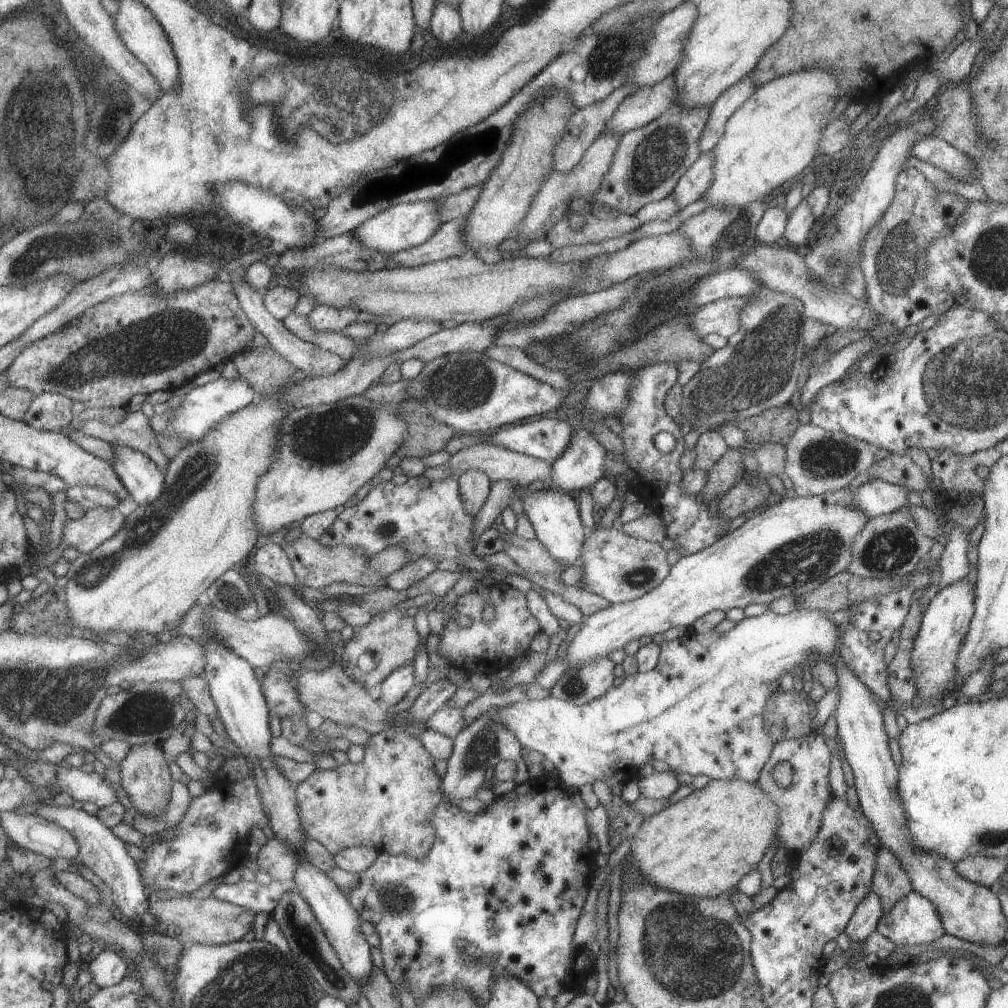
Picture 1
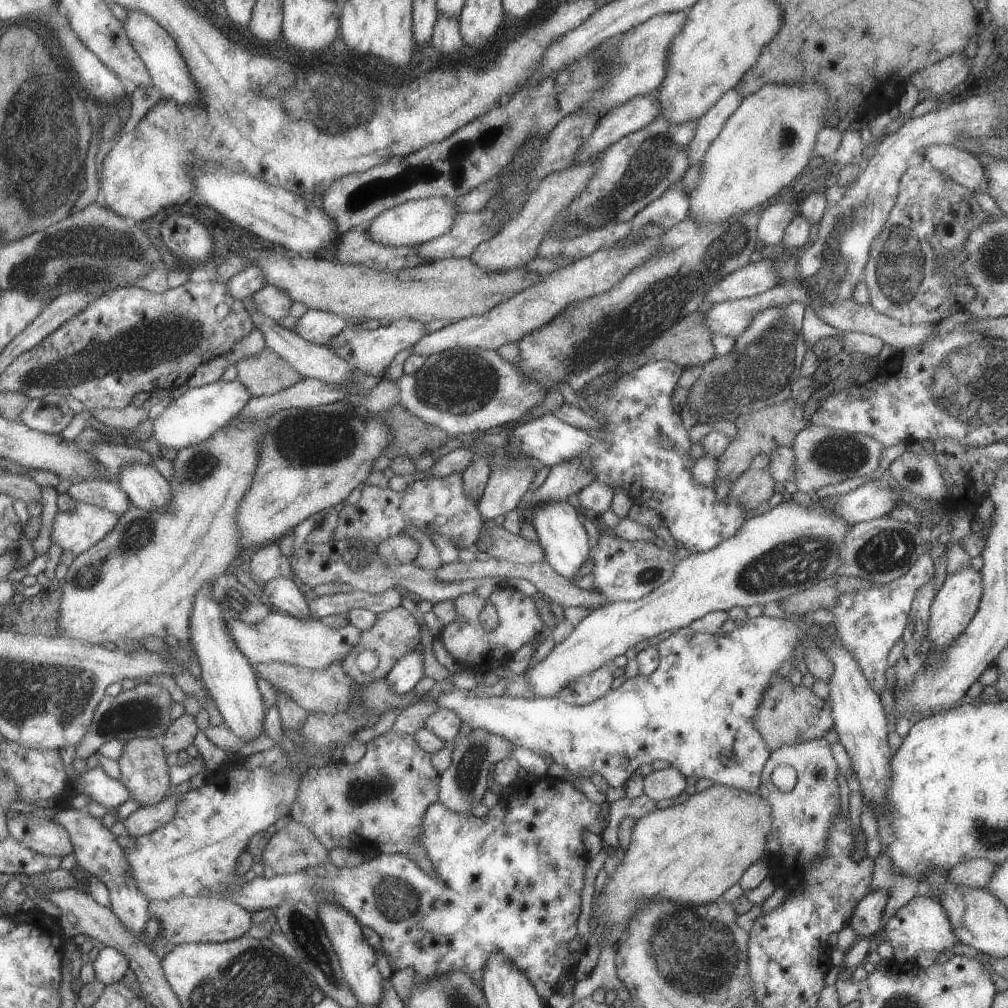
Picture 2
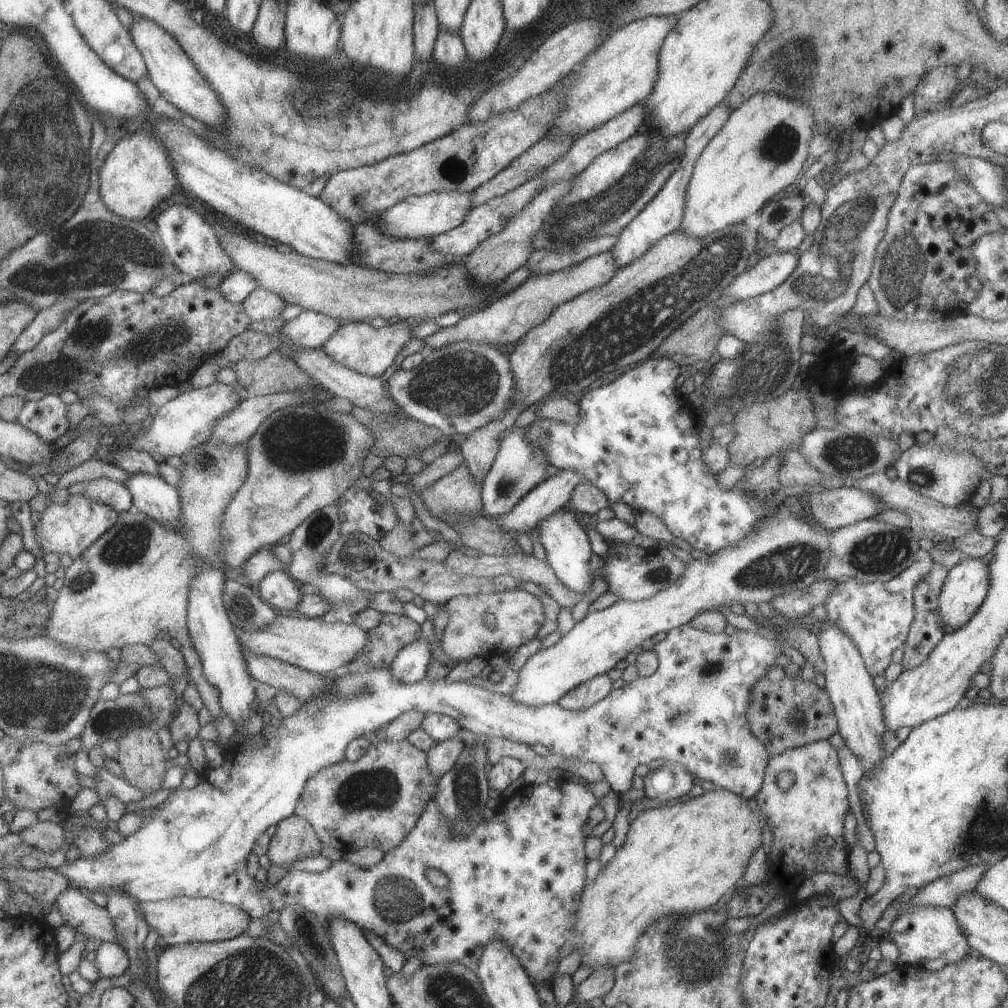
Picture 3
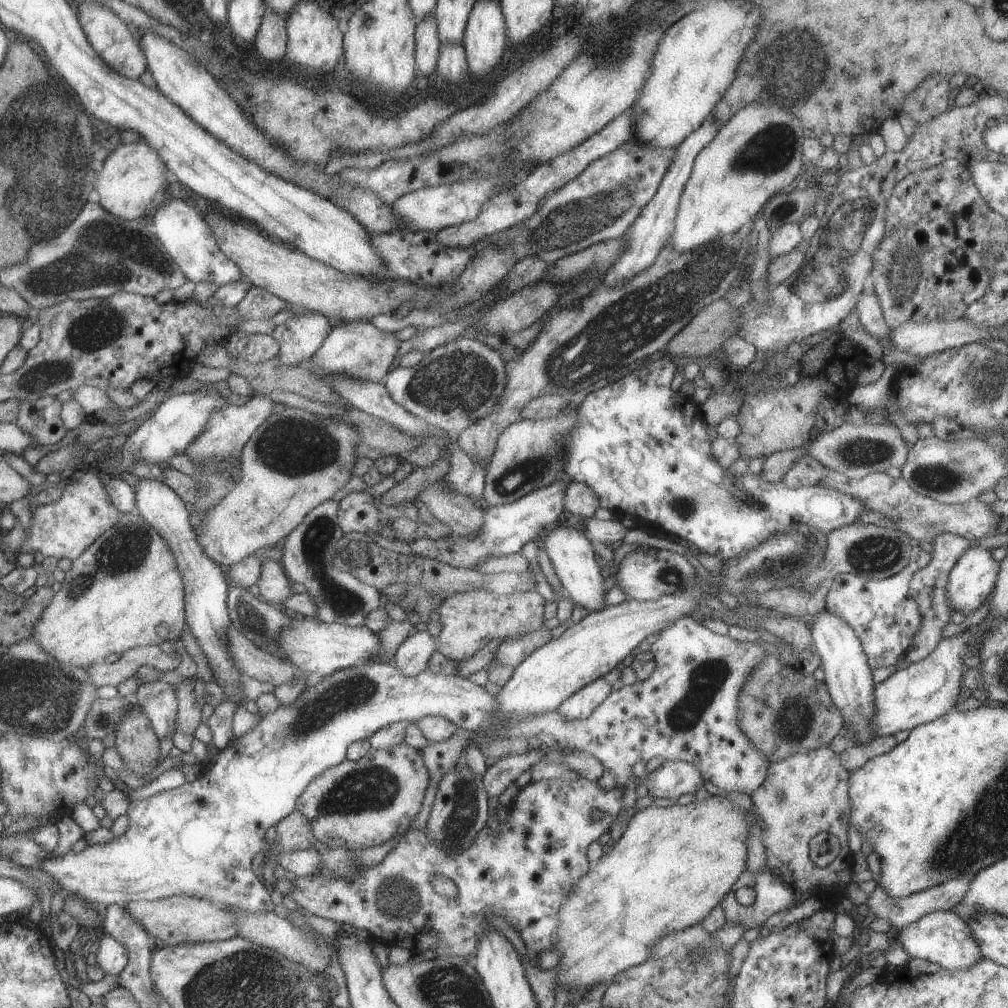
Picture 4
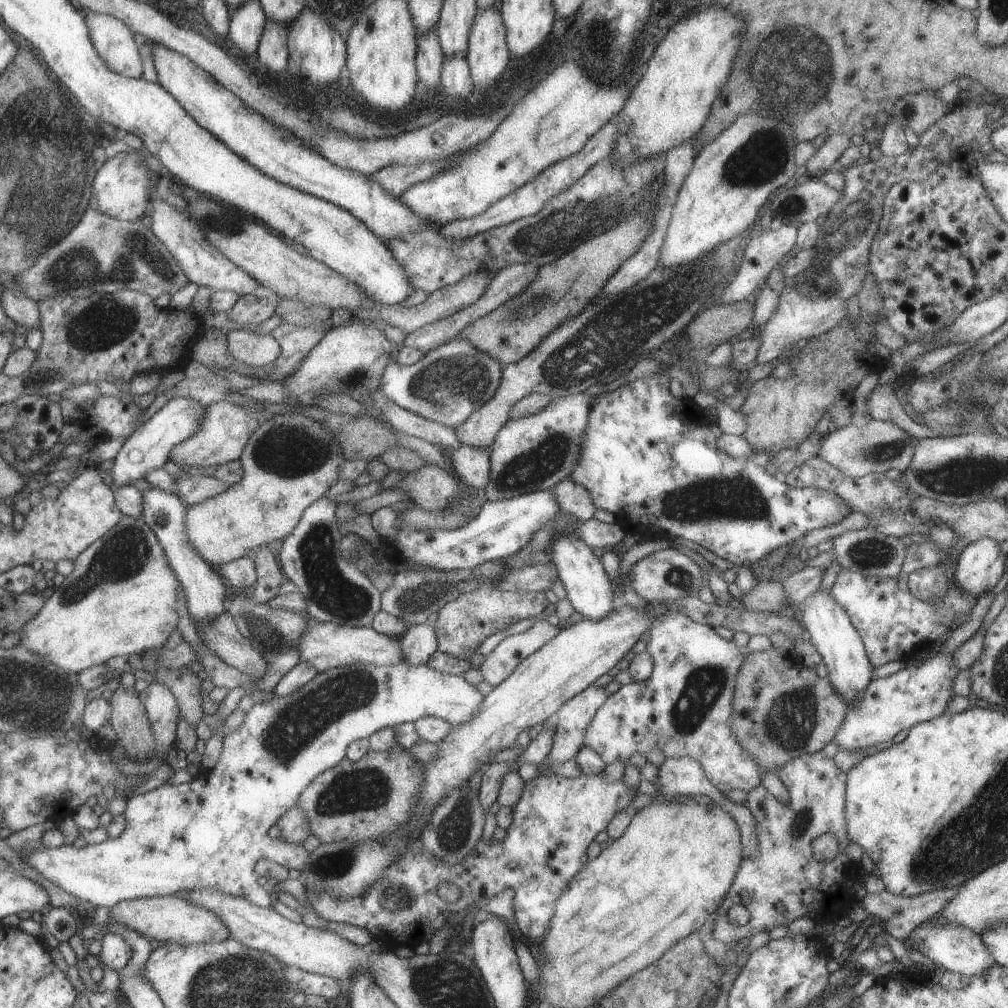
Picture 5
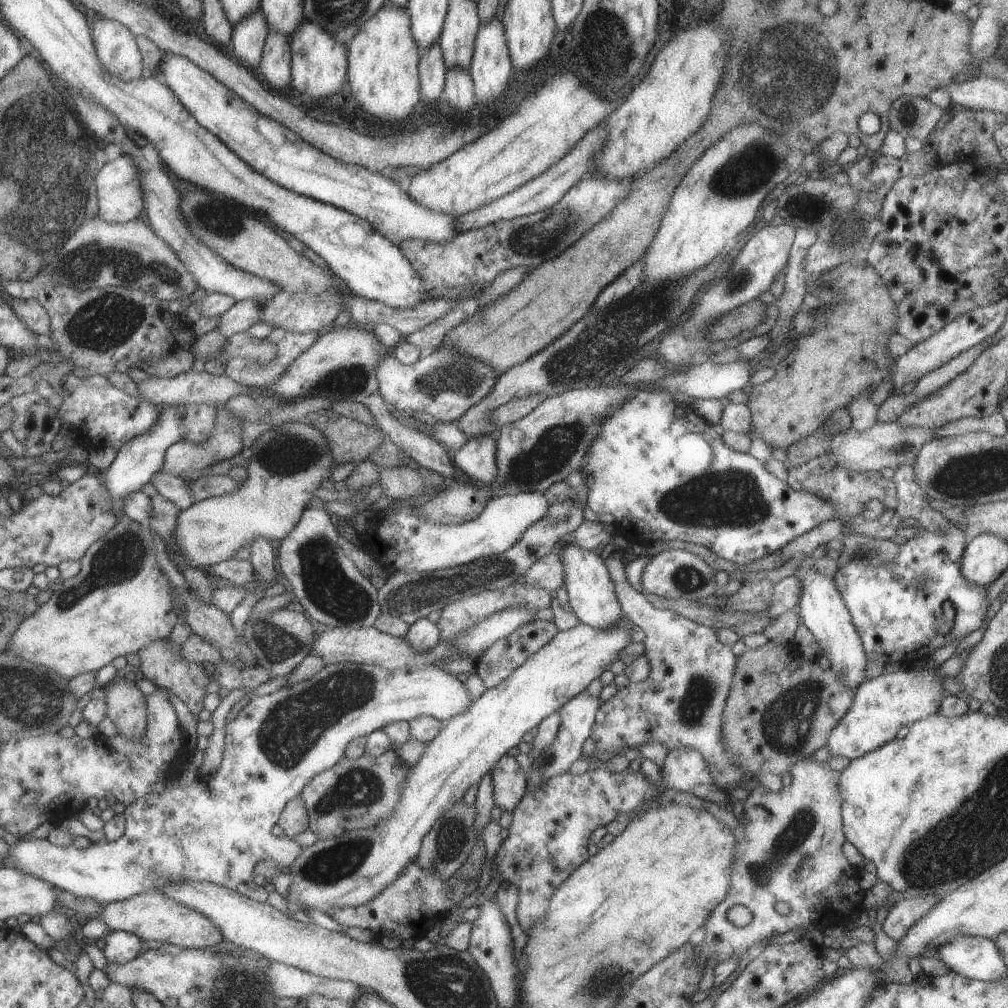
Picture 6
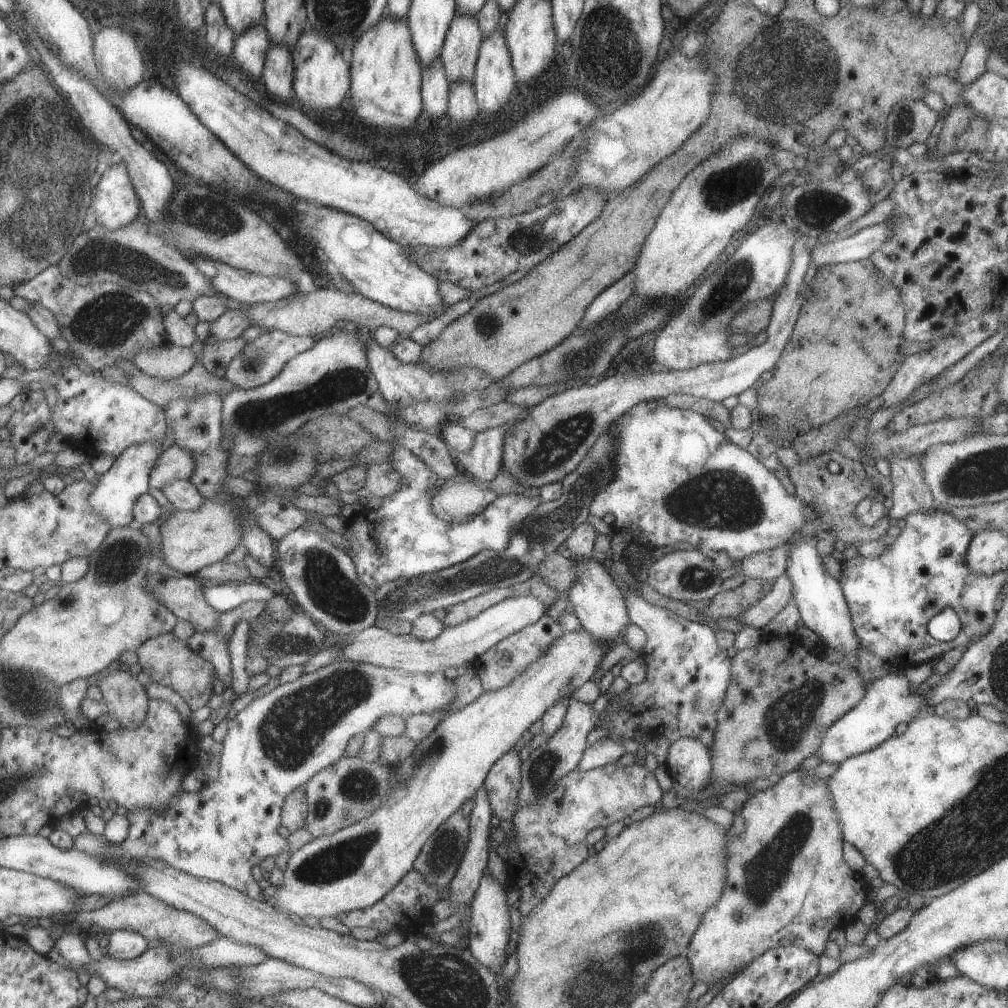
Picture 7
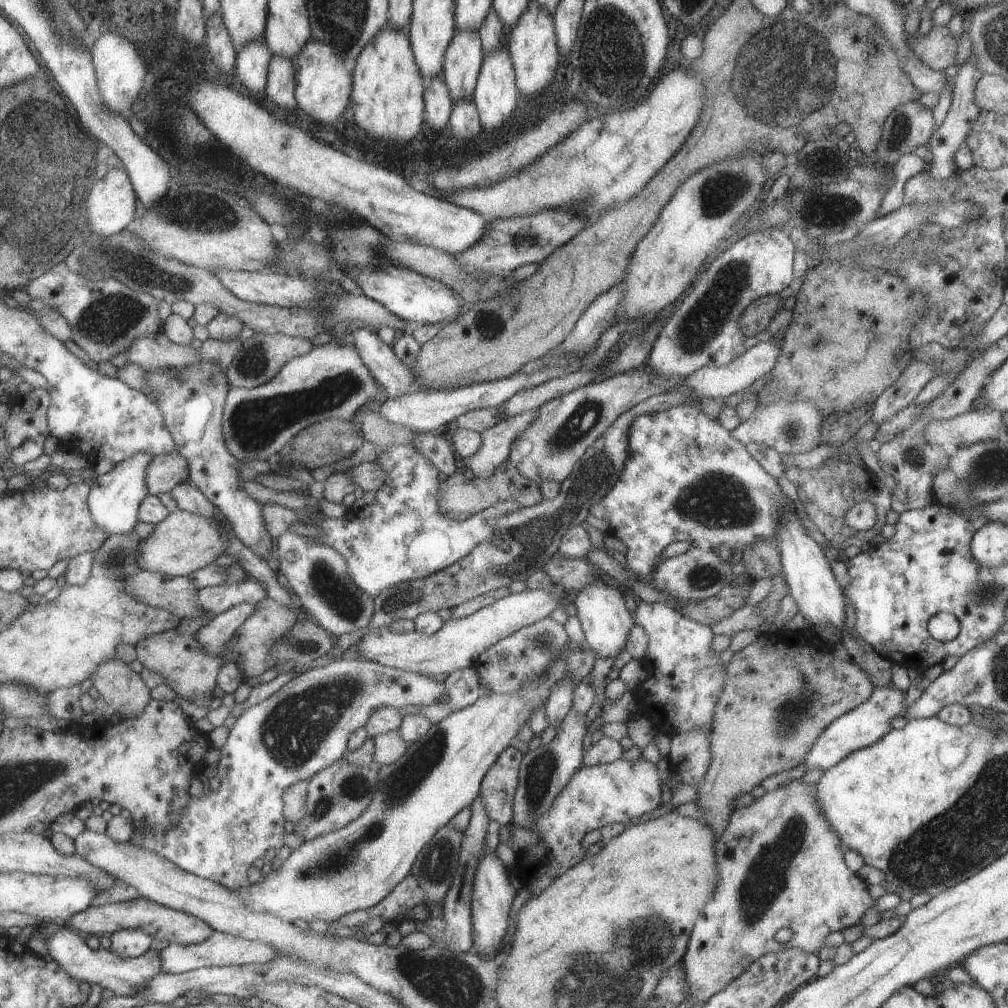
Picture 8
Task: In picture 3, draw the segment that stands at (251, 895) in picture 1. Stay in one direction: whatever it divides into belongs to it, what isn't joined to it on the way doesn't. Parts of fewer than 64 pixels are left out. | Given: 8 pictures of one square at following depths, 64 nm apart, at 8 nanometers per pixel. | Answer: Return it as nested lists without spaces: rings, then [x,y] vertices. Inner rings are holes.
[[[560,778],[560,779],[553,779],[553,780],[547,780],[547,782],[543,782],[543,783],[541,783],[541,784],[526,784],[526,783],[525,783],[525,784],[524,784],[524,785],[521,785],[521,786],[519,786],[519,788],[517,788],[517,789],[514,789],[514,790],[513,790],[513,792],[512,792],[512,793],[511,793],[511,794],[510,794],[510,795],[509,795],[509,796],[508,796],[508,797],[504,797],[504,798],[501,798],[501,799],[500,799],[500,801],[499,801],[499,802],[498,802],[498,805],[497,805],[497,808],[496,808],[496,809],[495,809],[495,810],[494,810],[494,811],[493,811],[493,816],[492,816],[492,818],[491,818],[491,820],[490,820],[490,821],[488,821],[488,820],[486,820],[486,819],[481,819],[481,820],[479,820],[479,824],[477,824],[477,826],[475,826],[475,828],[474,828],[474,830],[471,830],[471,832],[469,832],[469,834],[467,834],[467,836],[451,836],[451,834],[449,834],[449,824],[445,824],[445,820],[443,820],[443,818],[441,818],[441,814],[439,814],[439,808],[437,808],[437,804],[436,804],[436,803],[435,803],[435,802],[434,802],[434,799],[431,799],[431,800],[428,800],[428,802],[427,802],[427,803],[425,803],[425,806],[424,806],[424,809],[423,809],[423,812],[422,812],[422,813],[421,813],[421,816],[420,816],[420,817],[419,817],[419,818],[418,818],[418,821],[417,821],[417,824],[415,824],[415,828],[413,828],[413,830],[411,830],[411,832],[409,832],[409,834],[407,834],[407,836],[405,836],[405,838],[403,838],[403,840],[401,840],[401,844],[398,844],[398,845],[397,845],[397,846],[396,846],[396,847],[395,847],[395,848],[393,848],[393,850],[388,850],[388,851],[387,851],[387,852],[384,852],[384,855],[383,855],[383,856],[382,856],[382,858],[381,858],[381,860],[380,860],[380,861],[379,861],[379,862],[377,862],[377,864],[374,864],[374,865],[372,865],[372,866],[368,866],[368,867],[367,867],[367,866],[359,866],[359,865],[358,865],[358,864],[353,864],[353,863],[351,863],[351,862],[349,862],[349,861],[345,861],[345,860],[343,860],[343,861],[342,861],[342,860],[338,860],[338,861],[337,861],[337,862],[332,862],[332,863],[331,863],[331,866],[329,866],[329,868],[327,868],[327,870],[324,870],[324,871],[323,871],[323,872],[320,872],[320,873],[309,873],[309,872],[299,872],[299,870],[289,870],[289,871],[288,871],[288,872],[287,872],[287,874],[284,874],[284,873],[283,873],[283,876],[282,876],[282,875],[279,875],[279,874],[278,874],[278,873],[276,873],[276,874],[275,874],[275,875],[274,875],[274,876],[273,876],[273,877],[270,877],[270,878],[269,878],[269,879],[268,879],[268,880],[267,880],[267,881],[266,881],[266,882],[264,882],[264,883],[261,883],[261,882],[255,882],[255,884],[257,884],[257,888],[259,888],[259,892],[261,892],[261,894],[263,894],[263,896],[265,896],[265,900],[269,900],[269,905],[272,905],[272,906],[277,906],[277,907],[278,907],[278,906],[282,906],[282,905],[285,905],[285,904],[295,904],[295,905],[299,905],[299,906],[302,906],[302,907],[303,907],[303,908],[305,908],[305,910],[309,910],[309,912],[313,912],[313,914],[315,914],[315,916],[317,916],[317,917],[318,917],[318,918],[319,918],[319,919],[321,919],[321,920],[324,920],[324,919],[325,919],[325,918],[335,918],[335,916],[339,916],[339,918],[345,918],[345,920],[349,920],[349,922],[353,922],[353,924],[356,924],[356,926],[357,926],[357,927],[359,927],[359,928],[361,928],[361,929],[362,929],[362,930],[371,930],[371,932],[373,932],[373,934],[376,934],[376,935],[377,935],[377,936],[380,936],[380,937],[381,937],[381,939],[382,939],[382,940],[383,940],[383,942],[384,942],[384,943],[385,943],[385,944],[387,944],[387,946],[389,946],[389,947],[390,947],[390,948],[393,948],[393,949],[395,949],[395,950],[397,950],[397,951],[399,951],[399,952],[401,952],[401,954],[402,954],[402,956],[403,956],[403,958],[404,958],[404,960],[405,960],[405,962],[406,962],[406,961],[407,961],[407,960],[408,960],[408,958],[413,958],[413,957],[416,957],[416,958],[417,958],[417,959],[418,959],[418,960],[419,960],[419,961],[420,961],[420,963],[421,963],[421,966],[429,966],[429,965],[433,965],[433,966],[435,966],[435,964],[449,964],[449,962],[457,962],[457,964],[462,964],[462,965],[463,965],[463,966],[465,966],[465,968],[469,968],[469,970],[473,970],[473,972],[475,972],[475,969],[476,969],[476,968],[477,968],[477,965],[478,965],[478,964],[479,964],[479,958],[481,958],[481,952],[483,952],[483,948],[485,948],[485,944],[489,944],[489,942],[491,942],[491,940],[499,940],[499,942],[501,942],[501,944],[505,944],[505,946],[507,946],[507,948],[509,948],[509,950],[511,950],[511,952],[512,952],[512,953],[513,953],[513,956],[515,956],[515,960],[517,960],[517,962],[519,962],[519,964],[520,964],[520,965],[521,965],[521,968],[523,968],[523,970],[525,970],[525,972],[526,972],[526,973],[527,973],[527,976],[528,976],[528,977],[529,977],[529,978],[530,978],[530,979],[531,979],[531,982],[533,982],[533,984],[536,984],[536,983],[537,983],[537,984],[542,984],[542,982],[543,982],[543,981],[544,981],[544,982],[548,982],[548,981],[551,981],[551,980],[552,980],[552,979],[553,979],[553,978],[554,978],[554,977],[555,977],[555,976],[556,976],[556,975],[557,975],[557,973],[556,973],[556,972],[555,972],[555,971],[556,971],[556,969],[557,969],[557,964],[559,964],[559,961],[558,961],[558,962],[557,962],[557,961],[556,961],[556,956],[557,956],[557,954],[558,954],[558,953],[559,953],[559,950],[560,950],[560,949],[561,949],[561,946],[562,946],[562,944],[563,944],[563,942],[565,942],[565,941],[567,941],[567,940],[569,940],[569,939],[571,939],[571,938],[572,938],[572,936],[573,936],[573,932],[571,932],[571,928],[573,928],[573,920],[571,920],[571,914],[573,914],[573,912],[575,912],[575,906],[577,906],[577,902],[579,902],[579,898],[581,898],[581,889],[582,889],[582,888],[583,888],[583,885],[584,885],[584,883],[585,883],[585,863],[586,863],[586,861],[587,861],[587,858],[586,858],[586,856],[585,856],[585,851],[584,851],[584,844],[583,844],[583,842],[585,842],[585,838],[587,838],[587,836],[589,836],[589,834],[591,834],[591,836],[599,836],[599,837],[600,837],[600,836],[601,836],[601,835],[602,835],[602,834],[603,834],[603,833],[604,833],[604,832],[605,832],[605,831],[606,831],[606,830],[607,830],[607,829],[608,829],[608,828],[609,828],[609,827],[611,827],[611,824],[612,824],[612,823],[613,823],[613,819],[614,819],[614,818],[615,818],[615,814],[616,814],[616,812],[617,812],[617,802],[618,802],[618,800],[619,800],[619,799],[617,799],[617,798],[616,798],[616,793],[614,793],[614,792],[613,792],[613,791],[611,791],[611,790],[610,790],[610,791],[609,791],[609,792],[608,792],[608,793],[607,793],[607,794],[606,794],[606,795],[604,795],[604,796],[603,796],[603,797],[602,797],[602,798],[595,798],[595,796],[593,796],[593,794],[591,794],[591,792],[589,792],[589,790],[587,790],[587,788],[585,788],[585,786],[583,786],[583,784],[577,784],[577,782],[570,782],[570,781],[567,781],[567,780],[566,780],[566,779],[565,779],[565,778]],[[593,806],[599,806],[599,807],[600,807],[600,808],[601,808],[601,809],[602,809],[602,810],[603,810],[603,813],[604,813],[604,818],[603,818],[603,820],[601,820],[601,822],[599,822],[599,823],[598,823],[598,824],[596,824],[596,825],[595,825],[595,826],[593,826],[593,828],[591,828],[591,832],[589,832],[589,834],[587,834],[587,832],[583,832],[583,826],[585,826],[585,823],[586,823],[586,817],[587,817],[587,813],[588,813],[588,812],[589,812],[589,810],[591,810],[591,808],[592,808],[592,807],[593,807]],[[425,868],[435,868],[435,871],[441,871],[441,872],[442,872],[442,873],[443,873],[443,874],[445,874],[445,876],[447,876],[447,890],[439,890],[439,888],[434,888],[434,886],[433,886],[433,884],[431,884],[431,882],[429,882],[429,880],[427,880],[427,877],[426,877],[426,876],[425,876]]]

